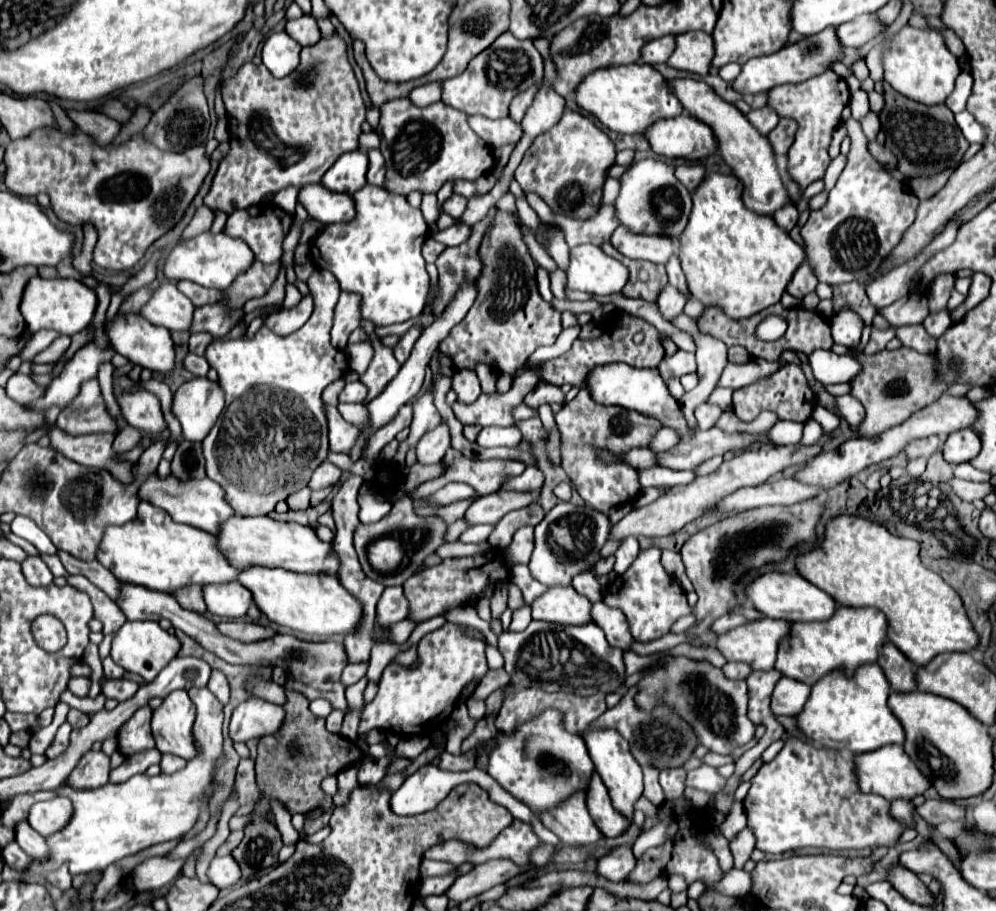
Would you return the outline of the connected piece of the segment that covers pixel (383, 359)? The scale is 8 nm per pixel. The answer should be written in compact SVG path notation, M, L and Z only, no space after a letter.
M361 320L361 330L365 330L365 334L369 336L371 346L375 348L375 354L371 358L371 364L367 366L365 374L359 376L359 380L367 386L367 396L363 402L369 402L375 394L379 394L383 390L383 386L387 386L387 382L399 372L401 364L395 360L393 356L393 348L385 346L381 342L381 336L377 336L375 332L375 324L371 320Z

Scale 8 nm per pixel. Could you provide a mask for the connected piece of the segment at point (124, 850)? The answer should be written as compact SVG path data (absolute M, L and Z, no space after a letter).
M191 688L189 698L197 708L197 720L193 726L195 740L199 744L199 756L189 760L183 772L175 772L173 776L159 774L159 776L133 776L121 784L103 784L99 788L89 790L75 790L69 786L59 786L55 792L73 800L73 816L55 834L45 838L49 846L49 858L45 862L31 860L25 876L43 876L61 868L63 864L69 866L69 872L93 872L105 870L109 864L119 862L121 858L133 856L153 844L173 840L177 836L187 834L199 818L199 810L203 804L203 792L211 784L211 770L215 758L223 748L223 704L211 696L209 688Z

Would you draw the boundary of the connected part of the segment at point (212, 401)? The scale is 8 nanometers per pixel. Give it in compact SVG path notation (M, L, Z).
M193 378L183 382L173 394L171 412L177 416L185 440L201 442L207 436L211 424L215 424L221 410L223 390L217 382L207 378Z

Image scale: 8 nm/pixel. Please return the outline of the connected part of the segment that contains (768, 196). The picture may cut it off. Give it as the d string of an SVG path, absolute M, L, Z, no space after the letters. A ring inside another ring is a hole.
M677 78L671 80L671 90L675 92L675 96L679 98L681 106L695 116L697 120L705 122L713 132L715 138L719 140L719 152L723 156L723 160L727 162L727 166L731 166L733 174L743 182L743 204L757 212L757 214L765 214L765 216L773 216L777 210L781 210L783 206L791 204L789 192L781 182L781 176L777 172L777 164L775 164L775 152L771 148L771 142L767 136L761 136L751 122L747 120L745 114L741 114L741 110L735 104L729 104L725 100L721 100L705 82L701 80L691 80L691 78Z

